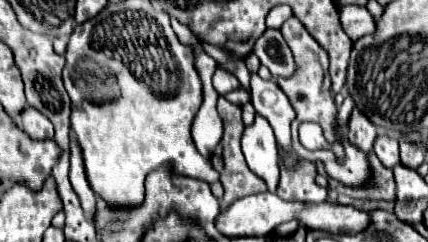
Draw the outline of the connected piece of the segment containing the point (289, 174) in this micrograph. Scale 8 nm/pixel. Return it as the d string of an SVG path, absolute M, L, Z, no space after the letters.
M300 159L292 171L280 171L278 197L284 201L300 201L300 203L320 203L326 201L326 189L314 183L316 165Z

